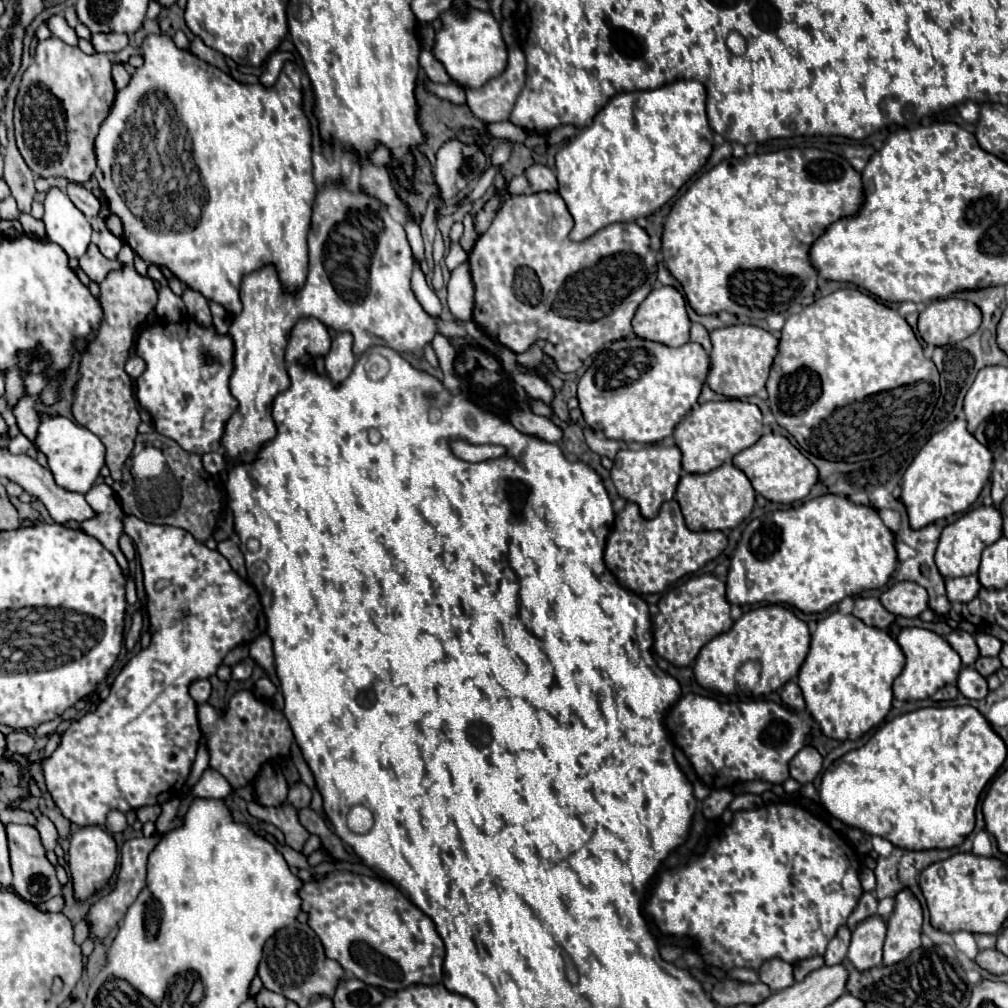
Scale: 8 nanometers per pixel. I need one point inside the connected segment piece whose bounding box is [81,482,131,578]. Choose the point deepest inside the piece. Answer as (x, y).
(106, 526)

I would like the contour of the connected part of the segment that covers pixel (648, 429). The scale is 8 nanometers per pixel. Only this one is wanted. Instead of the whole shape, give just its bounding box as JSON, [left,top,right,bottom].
[577,334,711,442]

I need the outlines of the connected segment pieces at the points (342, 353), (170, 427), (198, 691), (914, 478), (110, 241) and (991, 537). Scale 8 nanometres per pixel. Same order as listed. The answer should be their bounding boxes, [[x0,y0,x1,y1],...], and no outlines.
[[325,332,357,386],[137,318,237,452],[189,680,211,704],[901,420,993,528],[95,230,121,260],[935,506,1003,578]]

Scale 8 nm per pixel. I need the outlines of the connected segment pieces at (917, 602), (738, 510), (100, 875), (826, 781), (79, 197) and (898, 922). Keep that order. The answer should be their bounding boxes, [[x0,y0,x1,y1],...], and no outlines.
[[881,582,929,618],[677,462,755,530],[69,826,117,902],[819,706,1007,850],[67,184,101,218],[883,888,923,964]]

